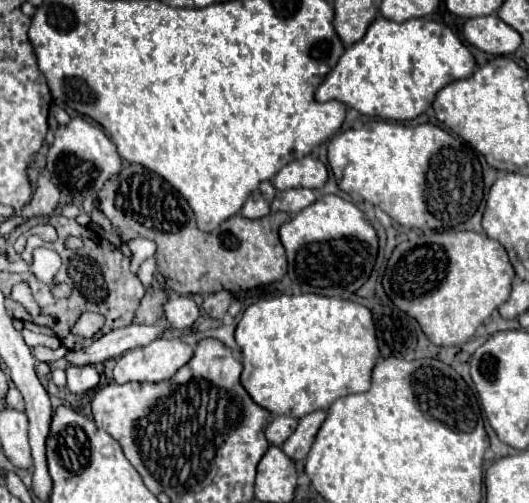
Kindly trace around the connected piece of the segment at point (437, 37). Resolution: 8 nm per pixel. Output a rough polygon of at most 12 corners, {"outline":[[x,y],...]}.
{"outline":[[377,17],[319,85],[411,121],[475,57],[429,17]]}

